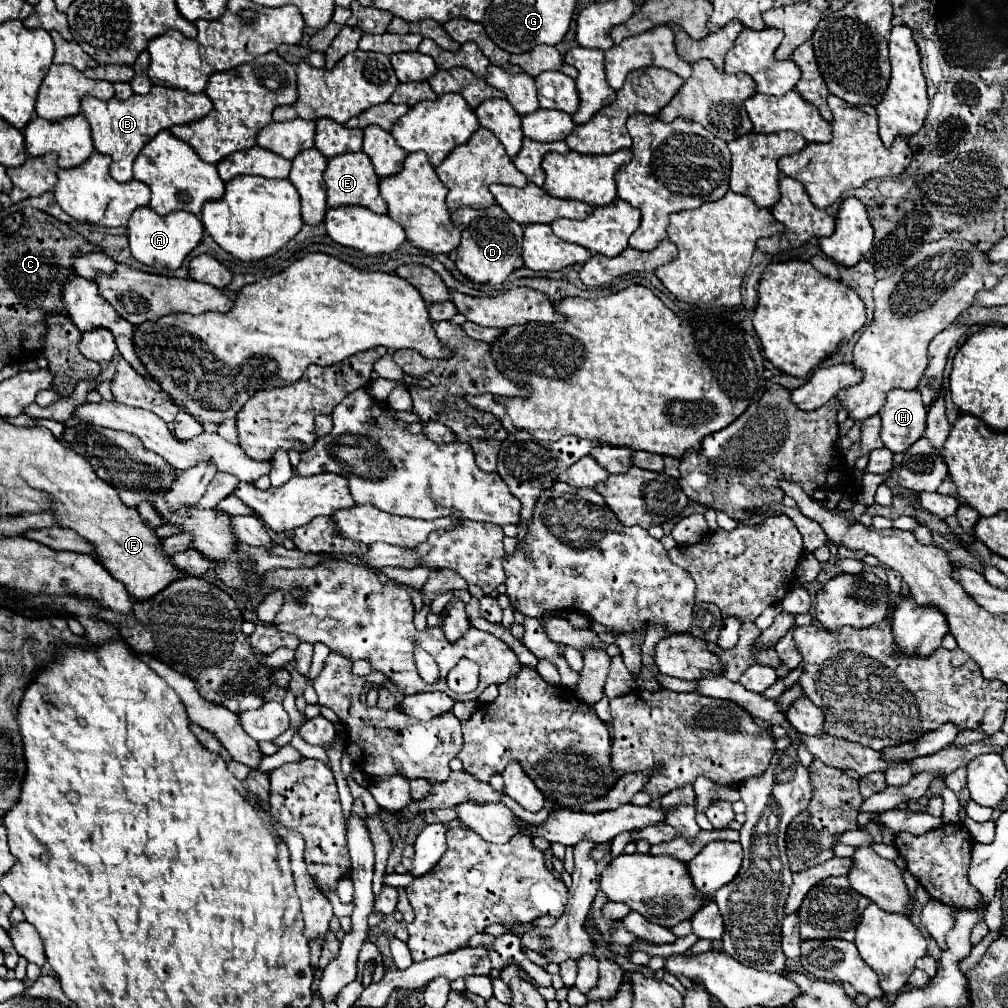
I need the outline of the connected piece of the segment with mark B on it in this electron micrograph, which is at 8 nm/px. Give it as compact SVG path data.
M153 85L147 95L133 95L125 101L119 101L115 97L109 99L109 101L101 101L97 97L83 97L81 99L81 113L87 117L87 121L91 125L91 135L93 135L95 149L113 159L111 177L117 179L117 181L131 181L133 179L133 169L131 167L133 167L135 157L139 155L143 145L149 143L159 131L169 129L173 125L183 125L183 123L197 121L197 119L205 117L211 109L213 109L213 103L205 93L189 93L189 91L183 91L183 89L167 89L167 87L161 87L161 85Z

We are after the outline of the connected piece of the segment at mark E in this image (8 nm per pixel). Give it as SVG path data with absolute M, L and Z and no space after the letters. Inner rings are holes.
M343 153L339 157L331 157L325 169L325 187L327 187L327 205L329 207L339 207L339 205L361 205L367 207L375 213L385 213L387 203L381 197L377 189L377 173L373 171L371 159L363 153Z

